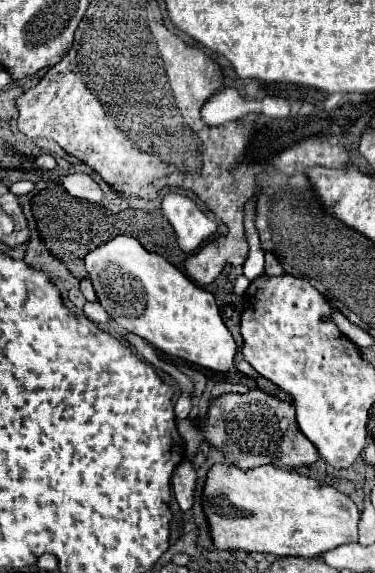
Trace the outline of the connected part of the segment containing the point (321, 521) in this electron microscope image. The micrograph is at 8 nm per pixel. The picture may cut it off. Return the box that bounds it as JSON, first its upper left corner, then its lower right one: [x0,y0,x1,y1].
[202,463,358,557]

